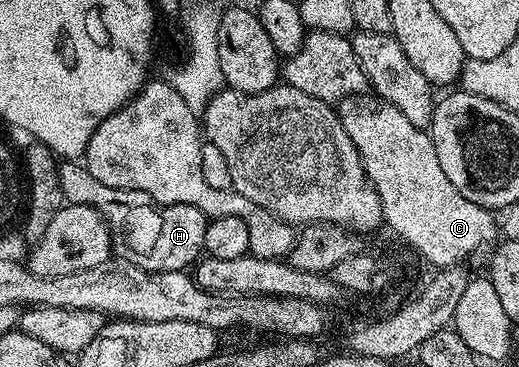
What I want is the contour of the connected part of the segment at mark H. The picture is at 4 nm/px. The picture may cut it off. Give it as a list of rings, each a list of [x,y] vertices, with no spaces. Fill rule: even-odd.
[[[68,160],[61,165],[60,183],[65,203],[89,206],[104,217],[110,250],[117,259],[143,270],[170,272],[187,271],[204,254],[206,228],[210,220],[190,204],[157,206],[146,192],[106,188],[106,184],[90,176],[88,169],[76,160]]]

